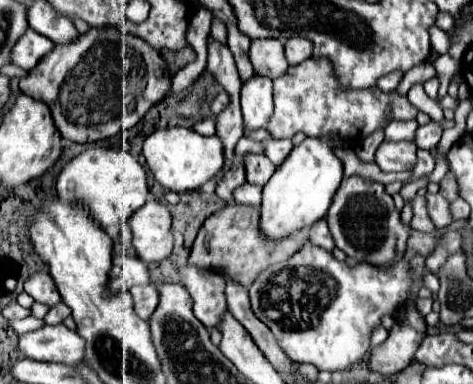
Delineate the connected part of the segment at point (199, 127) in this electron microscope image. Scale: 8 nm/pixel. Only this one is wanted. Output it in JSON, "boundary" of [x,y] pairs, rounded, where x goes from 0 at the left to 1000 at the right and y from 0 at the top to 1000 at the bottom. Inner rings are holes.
{"boundary":[[[431,305],[419,320],[410,320],[410,336],[427,352],[452,352],[457,346],[457,320],[448,305]]]}

